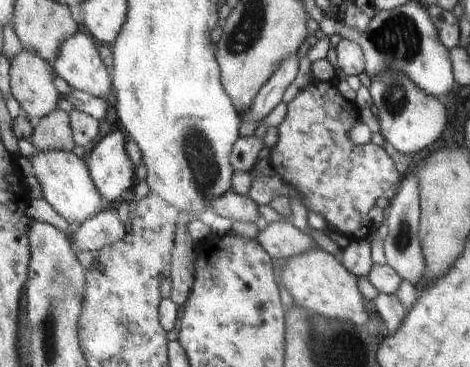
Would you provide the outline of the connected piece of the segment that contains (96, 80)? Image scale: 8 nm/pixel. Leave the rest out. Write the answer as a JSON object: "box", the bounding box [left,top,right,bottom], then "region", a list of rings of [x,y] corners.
{"box":[56,31,115,100],"region":[[[82,31],[63,46],[56,72],[72,87],[109,100],[115,93],[114,78],[105,66],[91,34]]]}

